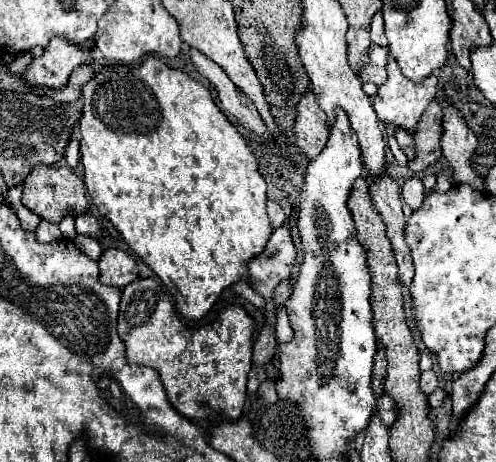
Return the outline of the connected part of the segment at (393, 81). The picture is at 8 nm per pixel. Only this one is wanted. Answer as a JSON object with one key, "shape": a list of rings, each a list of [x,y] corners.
{"shape":[[[390,56],[388,58],[388,64],[386,64],[386,70],[388,70],[388,80],[384,84],[378,86],[378,94],[374,98],[374,110],[378,114],[378,118],[382,122],[390,122],[398,128],[404,128],[408,132],[414,132],[416,130],[416,124],[422,116],[422,112],[426,110],[426,106],[436,98],[436,92],[438,92],[438,78],[434,74],[430,74],[424,82],[416,84],[412,80],[408,80],[402,72],[400,72],[400,66],[398,62]]]}

